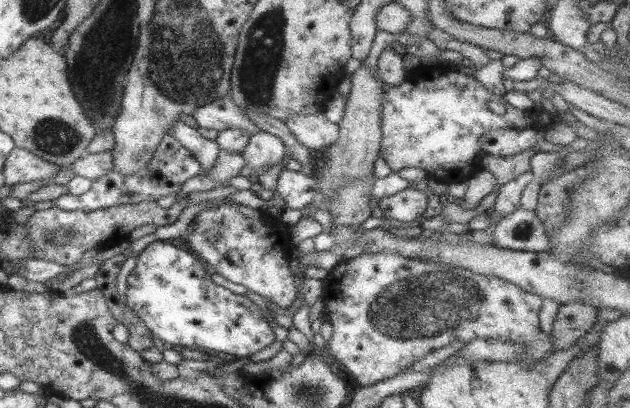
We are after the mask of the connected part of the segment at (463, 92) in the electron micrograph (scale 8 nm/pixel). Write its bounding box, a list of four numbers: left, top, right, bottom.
[380,71,548,183]

